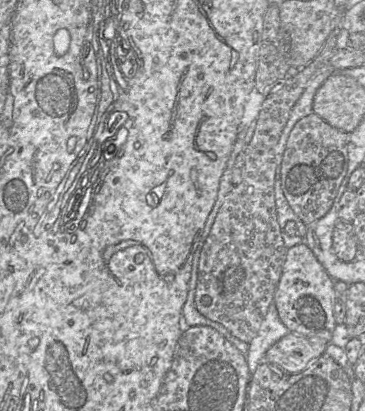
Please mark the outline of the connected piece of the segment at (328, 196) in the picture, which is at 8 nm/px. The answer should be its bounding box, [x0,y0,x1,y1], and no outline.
[280,112,348,225]

